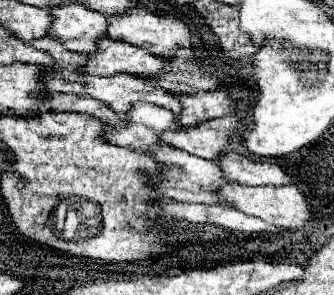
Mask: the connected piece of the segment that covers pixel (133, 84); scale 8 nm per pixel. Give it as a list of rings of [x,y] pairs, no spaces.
[[[117,74],[117,76],[85,76],[83,84],[87,88],[87,96],[107,104],[113,112],[125,112],[129,104],[137,100],[145,100],[149,104],[167,108],[171,112],[181,112],[177,104],[177,96],[163,90],[155,80],[145,80],[133,74]]]

